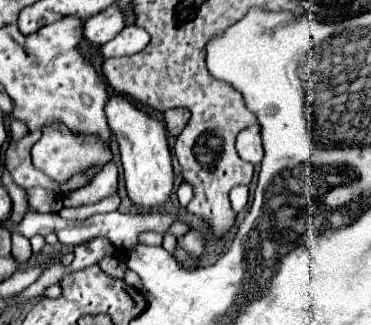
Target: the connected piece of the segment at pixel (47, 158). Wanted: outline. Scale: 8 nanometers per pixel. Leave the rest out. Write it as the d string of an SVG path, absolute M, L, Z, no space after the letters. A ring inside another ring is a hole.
M52 122L46 128L42 128L40 140L32 146L32 164L34 164L34 168L44 172L56 184L64 184L72 176L88 172L92 166L94 168L104 166L110 160L112 160L112 150L110 150L108 144L104 144L104 140L100 140L100 136L74 132L68 126L58 124L58 122Z

